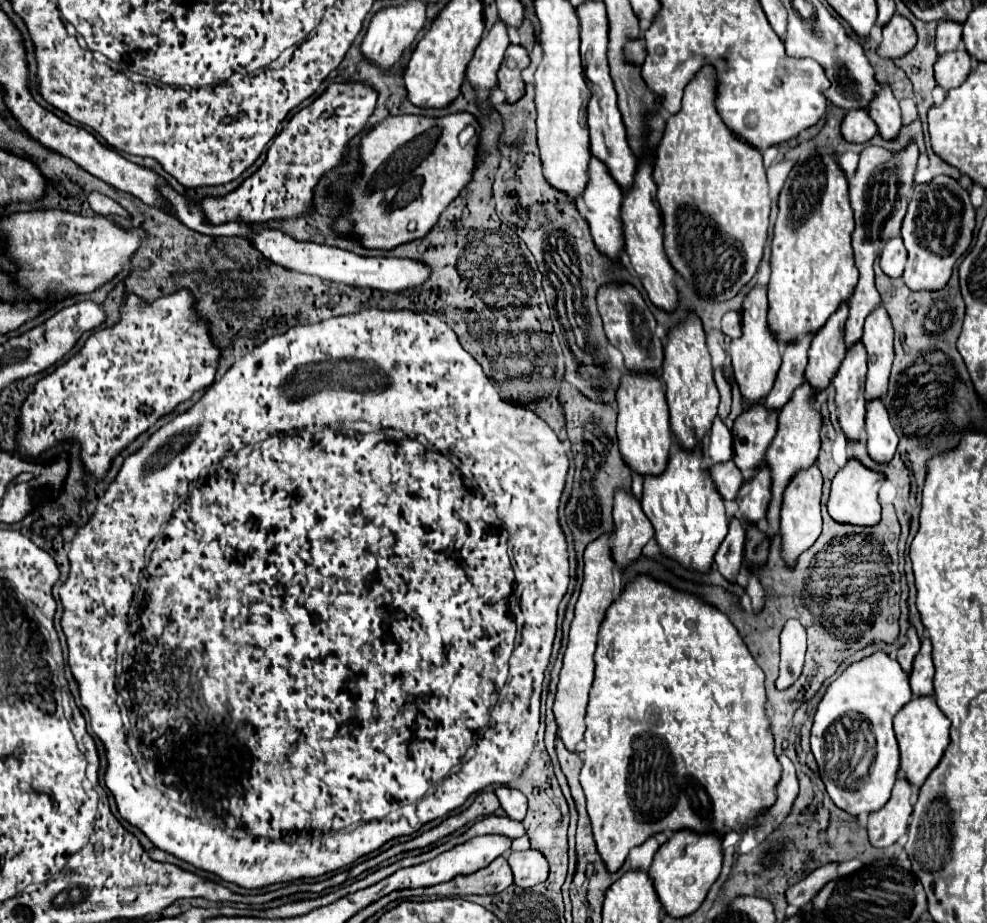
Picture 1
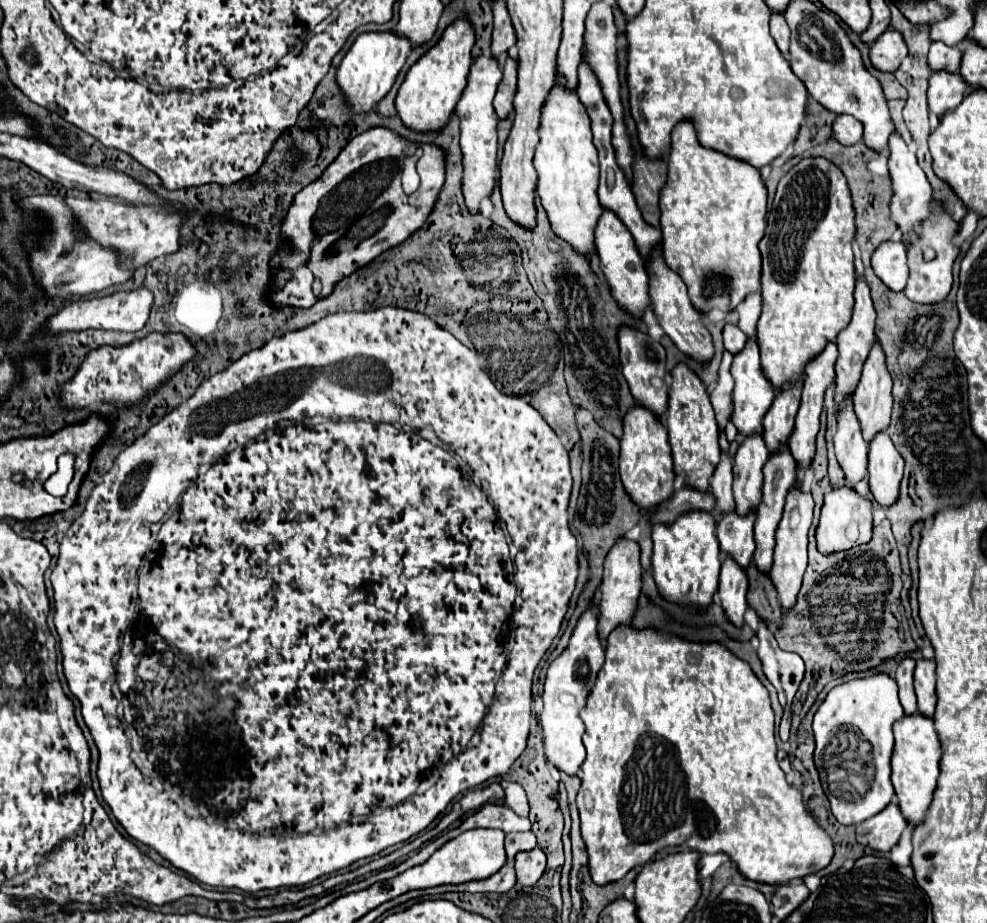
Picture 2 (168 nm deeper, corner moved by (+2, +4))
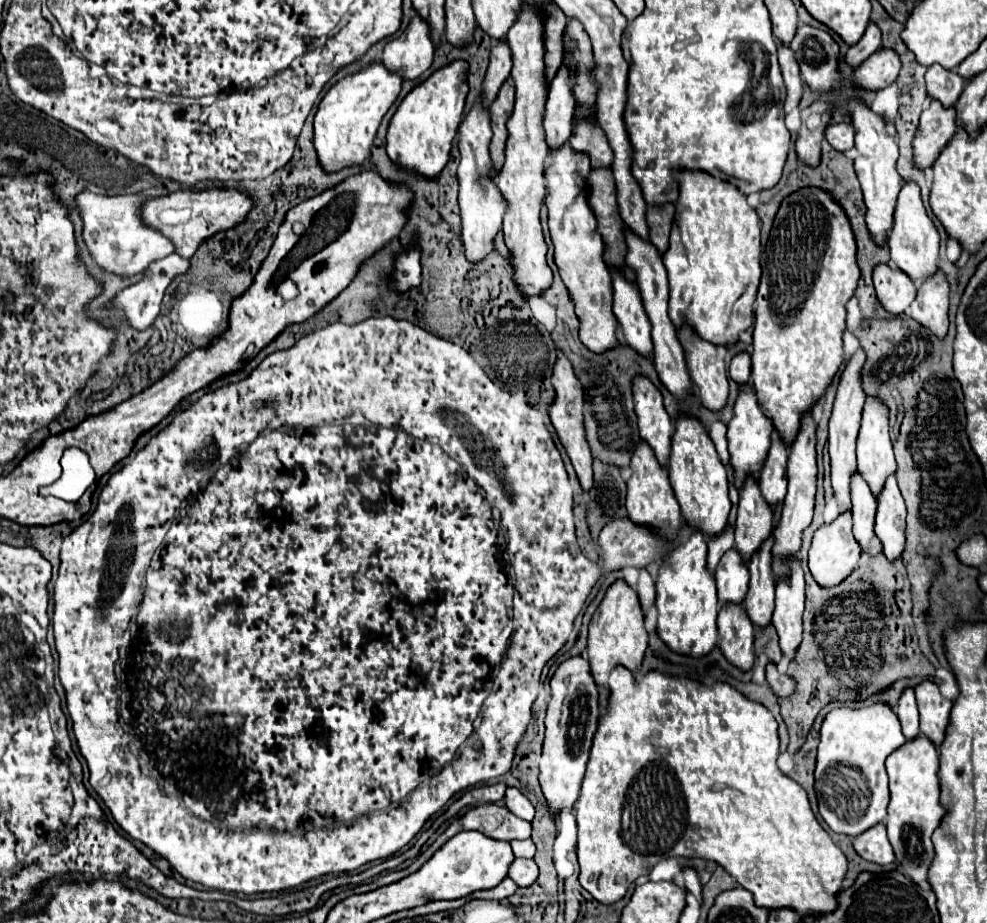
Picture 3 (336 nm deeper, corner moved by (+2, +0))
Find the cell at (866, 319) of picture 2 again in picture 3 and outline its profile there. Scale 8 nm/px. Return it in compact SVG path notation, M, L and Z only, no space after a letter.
M861 346L847 360L845 370L843 370L843 374L839 378L839 386L837 386L837 394L835 394L835 404L833 404L833 414L831 414L831 420L829 420L831 480L833 480L835 496L839 500L839 512L851 508L849 478L857 470L855 468L855 440L857 440L857 432L859 432L859 426L861 426L859 422L861 422L861 410L863 410L863 398L865 398L865 390L863 390L863 382L861 382L861 370L863 370L865 360L867 360L867 356L865 356L865 350Z

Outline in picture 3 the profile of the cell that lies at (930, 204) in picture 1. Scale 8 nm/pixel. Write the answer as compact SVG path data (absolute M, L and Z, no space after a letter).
M937 270L931 274L931 278L925 278L919 284L917 298L911 304L911 316L927 326L931 332L943 336L947 334L949 320L947 320L947 310L949 310L949 282L947 276Z

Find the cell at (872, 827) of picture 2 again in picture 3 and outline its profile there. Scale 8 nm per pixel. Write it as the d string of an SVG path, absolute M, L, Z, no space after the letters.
M877 824L869 830L865 830L863 834L853 838L853 848L857 850L857 854L869 862L877 862L877 864L891 864L895 860L895 852L893 846L887 838L887 828L885 824Z

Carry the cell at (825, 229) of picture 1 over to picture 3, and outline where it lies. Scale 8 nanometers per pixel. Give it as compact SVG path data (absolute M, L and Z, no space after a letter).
M807 186L807 188L799 188L795 192L791 192L789 196L785 196L785 200L779 206L779 212L775 216L769 240L765 244L765 250L761 254L761 284L759 284L759 292L757 292L757 300L755 300L755 330L753 330L753 356L751 356L751 380L759 398L761 408L765 410L765 414L769 418L773 418L773 424L777 426L777 432L781 434L781 438L785 438L787 444L793 442L797 430L799 430L799 420L801 414L811 410L813 404L817 402L819 396L825 394L825 388L831 384L833 376L837 374L841 362L843 362L843 330L845 330L845 304L851 300L851 296L855 294L857 288L857 280L859 280L859 266L857 266L857 242L855 242L855 234L851 230L851 220L847 218L843 206L833 198L833 194L829 190L817 188L817 186Z

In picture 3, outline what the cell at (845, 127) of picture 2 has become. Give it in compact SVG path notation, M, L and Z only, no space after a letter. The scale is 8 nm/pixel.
M829 124L827 130L825 130L825 136L827 136L827 142L839 150L839 152L849 152L853 148L853 136L855 136L855 130L851 124Z

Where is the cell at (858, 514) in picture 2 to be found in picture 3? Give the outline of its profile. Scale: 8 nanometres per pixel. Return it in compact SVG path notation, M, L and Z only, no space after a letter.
M845 510L831 524L823 524L813 534L813 542L809 548L809 570L821 586L829 588L829 586L839 584L845 576L849 576L849 572L857 566L859 556L861 556L861 548L851 530L851 512Z

